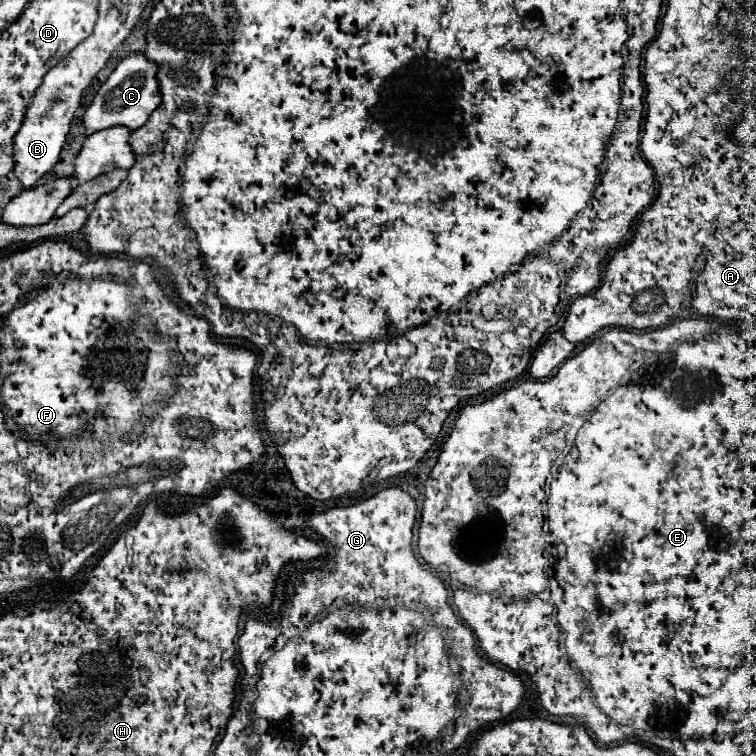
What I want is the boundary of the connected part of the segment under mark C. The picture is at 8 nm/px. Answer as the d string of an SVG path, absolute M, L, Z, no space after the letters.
M142 51L130 53L126 59L118 63L114 73L106 79L100 91L94 95L88 105L82 121L88 131L100 131L114 125L126 125L130 129L138 129L148 121L150 113L160 105L160 85L158 85L158 63L150 61Z

